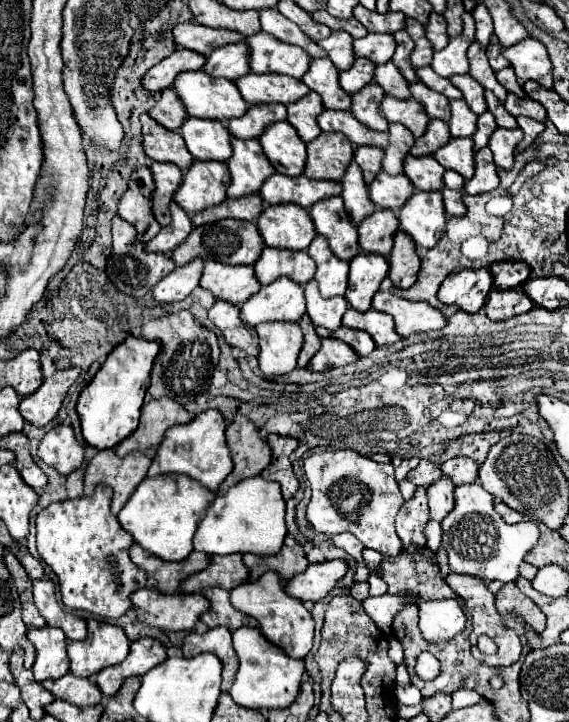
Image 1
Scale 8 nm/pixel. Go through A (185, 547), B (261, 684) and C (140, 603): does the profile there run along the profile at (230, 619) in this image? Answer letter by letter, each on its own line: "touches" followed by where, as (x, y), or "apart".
A: apart
B: touches (245, 626)
C: touches (209, 604)

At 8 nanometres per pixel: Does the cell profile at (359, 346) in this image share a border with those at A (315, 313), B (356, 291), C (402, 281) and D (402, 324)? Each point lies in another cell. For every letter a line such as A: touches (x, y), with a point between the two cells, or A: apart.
A: touches (327, 328)
B: apart
C: apart
D: apart

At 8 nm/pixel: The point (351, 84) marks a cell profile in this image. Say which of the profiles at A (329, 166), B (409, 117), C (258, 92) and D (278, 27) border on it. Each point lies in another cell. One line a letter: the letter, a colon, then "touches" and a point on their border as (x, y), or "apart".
A: apart
B: apart
C: apart
D: apart

